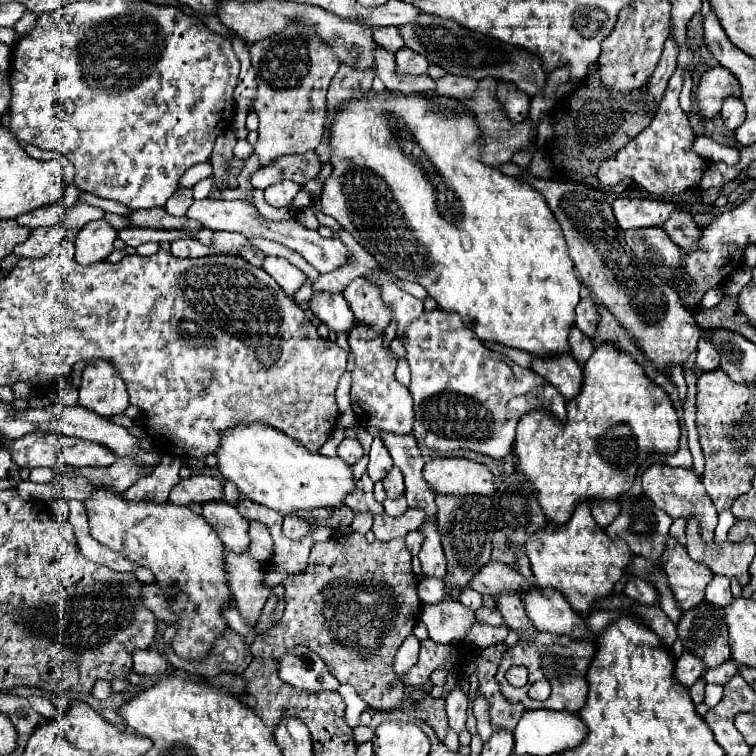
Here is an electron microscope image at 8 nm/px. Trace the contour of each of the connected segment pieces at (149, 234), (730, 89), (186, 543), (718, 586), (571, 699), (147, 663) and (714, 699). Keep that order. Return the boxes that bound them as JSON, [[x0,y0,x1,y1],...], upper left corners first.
[[118,227,180,247],[696,65,740,119],[84,487,230,659],[706,575,732,607],[496,631,596,713],[132,649,168,675],[704,685,724,707]]

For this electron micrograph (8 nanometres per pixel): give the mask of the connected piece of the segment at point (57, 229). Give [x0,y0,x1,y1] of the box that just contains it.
[14,225,66,257]

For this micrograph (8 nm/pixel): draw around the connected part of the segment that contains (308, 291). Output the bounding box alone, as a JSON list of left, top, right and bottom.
[293,279,312,305]

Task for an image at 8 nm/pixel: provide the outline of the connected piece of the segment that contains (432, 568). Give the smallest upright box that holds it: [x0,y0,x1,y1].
[418,517,446,579]

